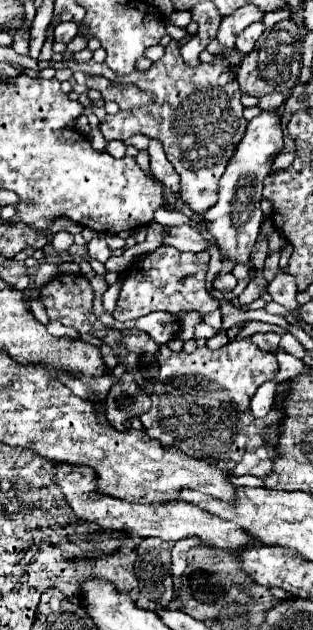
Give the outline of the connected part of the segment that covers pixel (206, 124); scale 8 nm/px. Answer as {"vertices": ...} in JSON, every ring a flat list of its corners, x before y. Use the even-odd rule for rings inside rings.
{"vertices":[[170,41,164,57,152,63,152,67,142,73,142,79,136,81,140,89,154,91,154,103,140,109,106,115,100,125,100,131,108,141,124,141,138,133,148,139,158,139,168,161,182,179,178,191,180,199,196,213,206,213,210,205,218,201,218,181,226,171,230,153,234,153,248,123,242,117,244,107,240,103,240,87,226,65,226,57,216,57,216,63,202,63,194,69,182,61,178,41]]}

